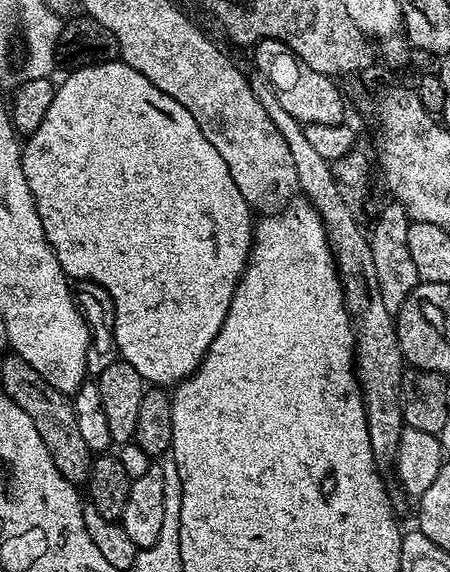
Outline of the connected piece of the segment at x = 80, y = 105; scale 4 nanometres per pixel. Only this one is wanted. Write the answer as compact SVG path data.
M80 66L72 70L76 72L70 73L64 81L59 81L54 102L50 102L50 110L46 112L42 126L38 126L38 130L34 130L23 141L20 161L48 244L58 258L64 275L73 281L80 280L76 282L91 282L112 301L115 351L119 359L134 366L134 370L138 370L138 374L149 385L175 386L195 372L208 352L210 342L214 342L218 330L222 330L222 322L226 320L230 302L236 293L236 283L240 281L240 275L248 265L248 253L252 250L254 212L246 198L242 198L242 190L238 190L234 178L230 178L230 170L226 170L222 154L218 154L218 150L214 150L214 146L206 142L206 134L202 134L190 110L167 99L162 90L149 84L147 78L140 76L138 71L127 66L116 67Z

